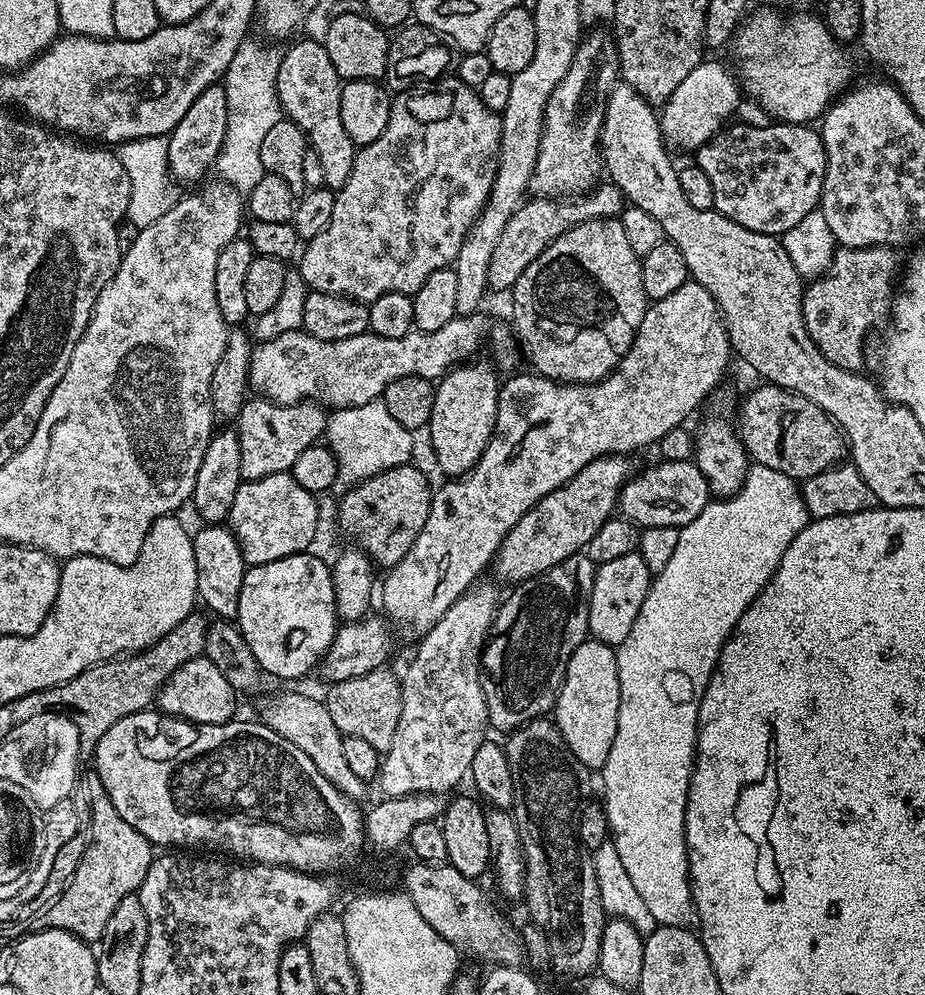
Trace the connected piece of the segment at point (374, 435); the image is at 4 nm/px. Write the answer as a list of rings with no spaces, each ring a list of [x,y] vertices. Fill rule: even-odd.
[[[383,399],[371,400],[362,406],[350,406],[349,408],[337,408],[328,417],[326,429],[326,447],[331,450],[336,459],[338,474],[336,484],[341,489],[347,490],[353,484],[360,484],[369,480],[374,474],[382,474],[382,470],[390,470],[394,466],[402,466],[409,463],[412,457],[412,436],[413,433],[402,422],[396,421],[390,410],[386,410]]]

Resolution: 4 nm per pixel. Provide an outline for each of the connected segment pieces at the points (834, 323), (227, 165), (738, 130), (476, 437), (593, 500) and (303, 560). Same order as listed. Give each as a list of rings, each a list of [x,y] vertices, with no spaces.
[[[837,247],[828,271],[805,287],[806,330],[818,350],[822,350],[834,366],[842,366],[851,372],[863,369],[864,339],[875,324],[883,325],[892,311],[894,281],[898,276],[896,256],[891,248]]]
[[[245,42],[240,45],[238,54],[234,54],[234,62],[230,62],[226,73],[226,83],[223,85],[228,99],[226,138],[214,168],[220,171],[219,179],[223,183],[232,185],[241,194],[254,190],[254,186],[258,186],[258,181],[263,178],[262,141],[274,122],[282,118],[282,105],[276,93],[280,58],[279,51],[267,52],[256,44]]]
[[[767,123],[725,127],[696,149],[694,164],[710,178],[716,211],[746,230],[780,238],[794,230],[806,214],[817,211],[826,174],[826,150],[815,127]]]
[[[476,363],[456,365],[435,385],[434,410],[430,410],[426,433],[432,439],[436,464],[448,478],[463,476],[479,462],[496,428],[501,381],[490,365]]]
[[[617,454],[603,456],[590,462],[590,466],[582,466],[582,470],[578,474],[574,474],[574,478],[570,478],[570,482],[566,482],[562,486],[558,486],[558,490],[546,494],[546,498],[542,498],[529,512],[522,514],[522,518],[518,518],[518,522],[512,527],[510,534],[506,534],[502,546],[496,551],[494,569],[496,568],[497,574],[502,579],[509,580],[509,585],[515,586],[521,580],[529,580],[566,562],[566,558],[581,555],[587,549],[590,538],[594,538],[596,531],[602,527],[602,522],[611,520],[617,511],[620,492],[634,472],[632,464],[628,460],[631,459],[627,455]]]
[[[311,551],[299,552],[274,562],[253,564],[242,578],[242,594],[238,594],[238,610],[235,619],[240,632],[246,638],[254,658],[263,666],[269,677],[280,680],[300,680],[315,669],[330,650],[338,631],[336,595],[332,582],[332,569],[323,564]]]

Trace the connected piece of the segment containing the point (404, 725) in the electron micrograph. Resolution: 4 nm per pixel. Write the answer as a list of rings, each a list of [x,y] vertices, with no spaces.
[[[477,583],[463,592],[454,606],[442,614],[440,621],[424,633],[408,669],[402,672],[402,718],[398,718],[398,730],[394,730],[394,742],[390,742],[390,750],[383,753],[378,777],[378,785],[385,797],[413,796],[419,792],[448,794],[463,776],[465,779],[471,773],[474,754],[486,739],[487,732],[484,731],[490,728],[486,698],[480,685],[480,653],[484,650],[484,642],[490,635],[502,600],[501,593],[496,593],[494,585],[484,583]]]

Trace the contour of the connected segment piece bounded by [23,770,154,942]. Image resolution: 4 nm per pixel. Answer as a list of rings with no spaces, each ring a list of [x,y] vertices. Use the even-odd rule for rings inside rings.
[[[88,770],[82,776],[84,796],[88,799],[88,816],[86,812],[86,832],[88,828],[88,845],[84,848],[84,857],[68,884],[68,889],[53,904],[33,911],[25,920],[23,927],[28,932],[41,932],[47,928],[66,930],[85,942],[98,942],[110,914],[122,902],[122,898],[139,893],[142,882],[150,870],[154,859],[154,845],[141,832],[134,830],[106,794],[100,776],[95,770]]]

